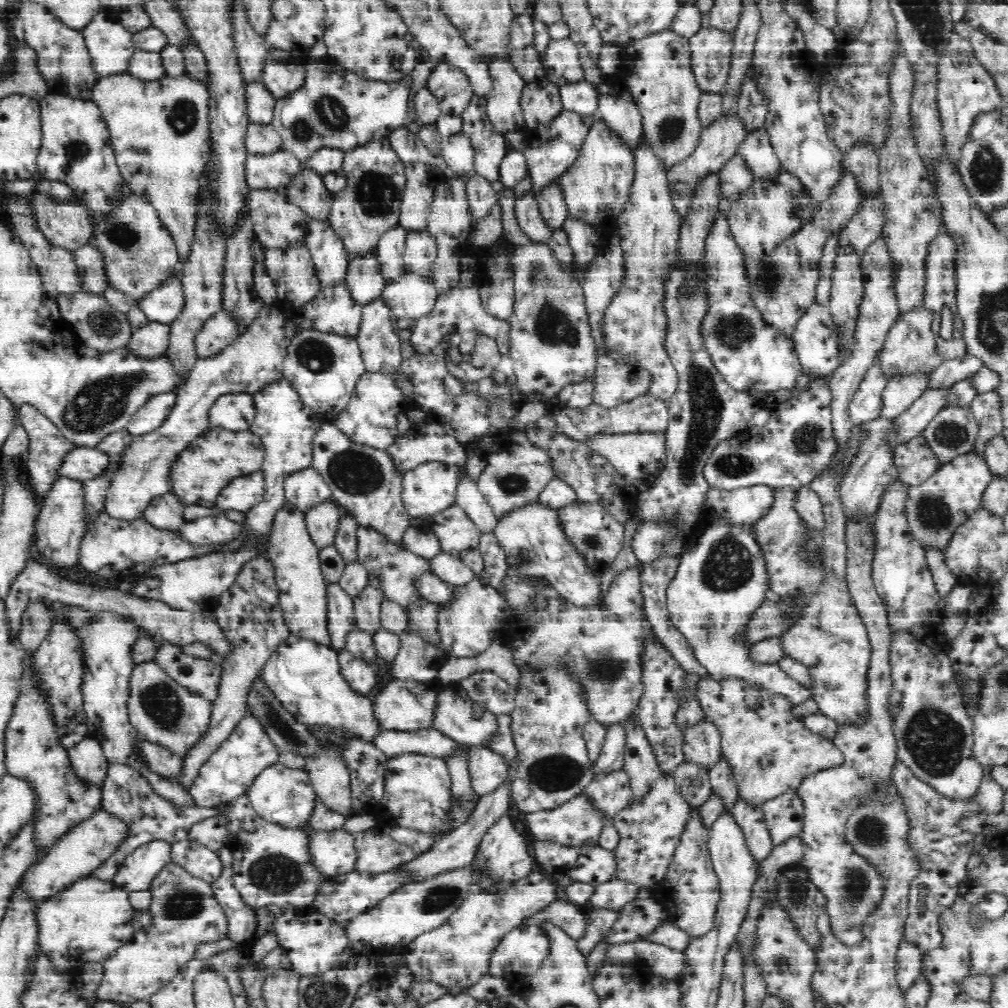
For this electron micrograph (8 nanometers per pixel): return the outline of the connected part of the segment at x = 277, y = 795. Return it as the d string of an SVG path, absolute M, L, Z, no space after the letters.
M280 762L268 765L262 770L253 780L246 795L260 817L285 827L299 829L308 824L318 803L313 786L310 784L309 774L305 770L293 769Z

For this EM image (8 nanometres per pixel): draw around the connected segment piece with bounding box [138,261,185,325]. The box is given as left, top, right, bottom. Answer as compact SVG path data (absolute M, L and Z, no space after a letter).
M178 261L178 264L174 266L172 278L168 278L160 285L160 288L150 291L144 298L138 300L138 305L148 317L149 322L169 325L178 318L185 305L182 276L183 261Z

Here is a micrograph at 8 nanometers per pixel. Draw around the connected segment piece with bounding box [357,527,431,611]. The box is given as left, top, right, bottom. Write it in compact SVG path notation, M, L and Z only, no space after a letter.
M360 527L357 533L357 552L357 562L364 565L371 575L380 576L386 600L394 601L402 605L404 611L408 611L418 598L422 598L416 589L416 582L419 576L431 572L430 561L408 551L404 542L392 545L376 531Z

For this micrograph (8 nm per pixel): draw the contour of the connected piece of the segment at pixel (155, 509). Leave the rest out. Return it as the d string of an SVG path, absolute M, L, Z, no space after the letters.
M172 492L158 495L146 507L143 519L153 524L159 530L170 530L177 532L186 521L184 511L186 505Z

